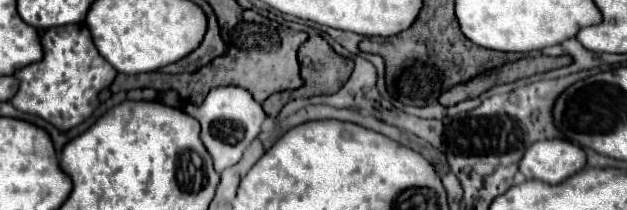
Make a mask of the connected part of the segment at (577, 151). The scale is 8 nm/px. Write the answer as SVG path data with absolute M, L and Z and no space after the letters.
M540 140L534 142L520 164L526 178L536 178L548 184L560 184L574 172L586 166L586 154L580 146L568 140Z

